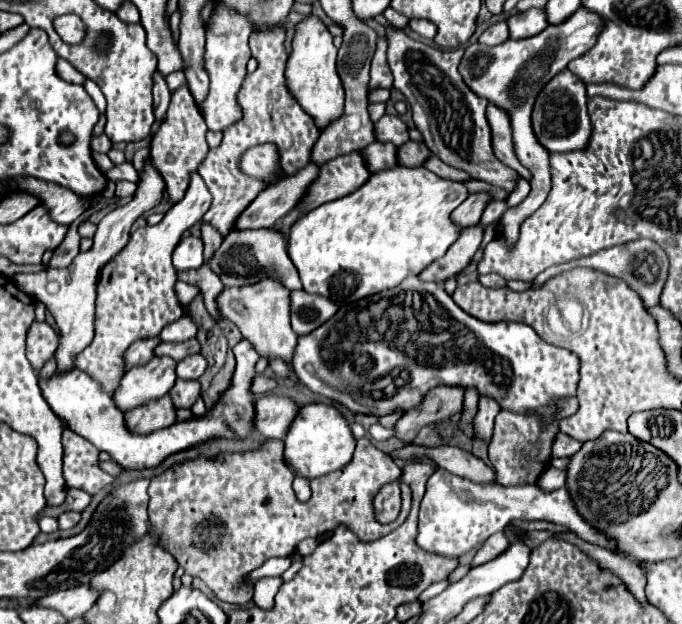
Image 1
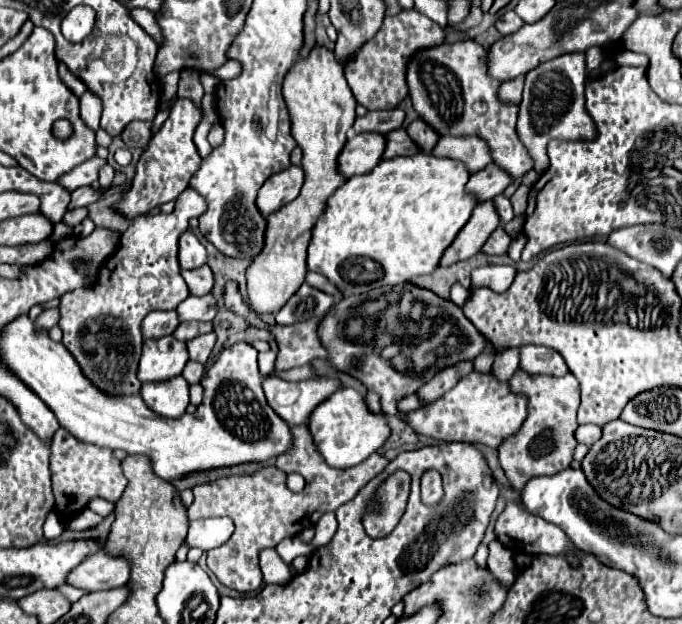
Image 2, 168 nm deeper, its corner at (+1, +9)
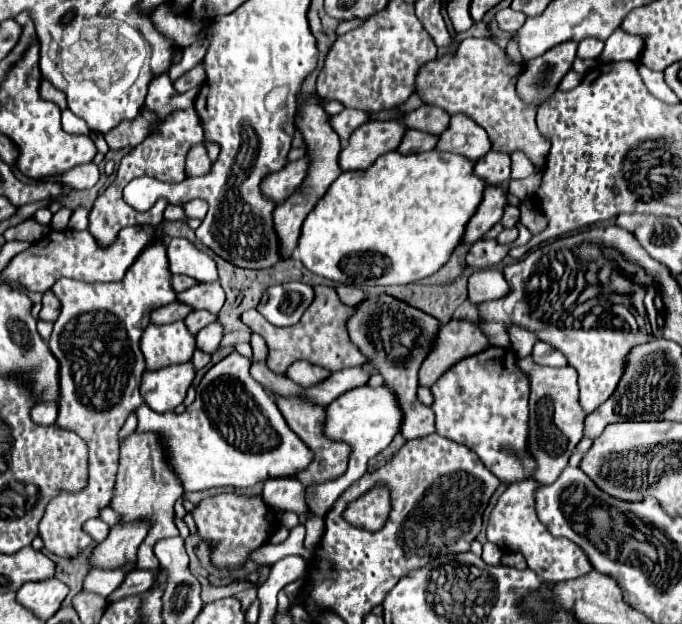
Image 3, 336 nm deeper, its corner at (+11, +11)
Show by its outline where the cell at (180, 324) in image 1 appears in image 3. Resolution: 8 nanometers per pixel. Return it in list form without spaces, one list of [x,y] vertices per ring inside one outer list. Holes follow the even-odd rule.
[[[219,281],[211,283],[195,283],[187,291],[177,295],[179,301],[191,305],[193,309],[207,309],[213,315],[217,315],[225,303],[225,291]]]

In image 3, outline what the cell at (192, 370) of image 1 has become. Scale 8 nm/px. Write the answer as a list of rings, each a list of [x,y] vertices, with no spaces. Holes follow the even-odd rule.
[[[213,321],[209,327],[201,329],[201,331],[195,335],[195,339],[197,339],[197,347],[199,347],[201,351],[213,353],[213,351],[217,351],[217,347],[219,347],[219,343],[221,343],[221,339],[223,339],[223,325],[221,325],[219,321]]]

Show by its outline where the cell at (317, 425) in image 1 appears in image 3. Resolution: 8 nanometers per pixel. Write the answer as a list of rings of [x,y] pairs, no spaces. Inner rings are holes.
[[[389,385],[381,387],[357,387],[343,393],[331,405],[327,405],[327,419],[325,419],[325,435],[335,441],[345,441],[353,447],[349,469],[345,475],[333,481],[333,485],[317,485],[317,493],[307,493],[307,505],[319,517],[325,517],[327,511],[333,507],[333,501],[357,479],[361,479],[367,471],[367,461],[381,453],[393,437],[401,431],[401,405],[397,405],[397,395]]]

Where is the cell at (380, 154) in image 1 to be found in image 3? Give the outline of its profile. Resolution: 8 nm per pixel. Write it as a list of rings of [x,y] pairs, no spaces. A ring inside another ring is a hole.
[[[409,129],[399,145],[399,153],[421,153],[421,151],[431,151],[435,149],[439,141],[439,135],[433,133],[425,133],[425,131],[417,131],[417,129]]]

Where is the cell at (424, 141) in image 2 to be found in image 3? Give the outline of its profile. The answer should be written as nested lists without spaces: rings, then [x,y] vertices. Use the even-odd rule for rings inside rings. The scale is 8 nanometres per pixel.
[[[421,105],[419,109],[407,113],[403,117],[403,123],[409,129],[419,129],[419,131],[441,135],[449,127],[449,119],[451,115],[445,113],[443,109],[437,109],[435,105]]]

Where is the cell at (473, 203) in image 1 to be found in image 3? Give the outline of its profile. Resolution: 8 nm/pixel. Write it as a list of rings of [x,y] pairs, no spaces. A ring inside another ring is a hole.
[[[489,151],[475,163],[475,173],[489,185],[505,185],[511,179],[511,157],[509,153]]]

